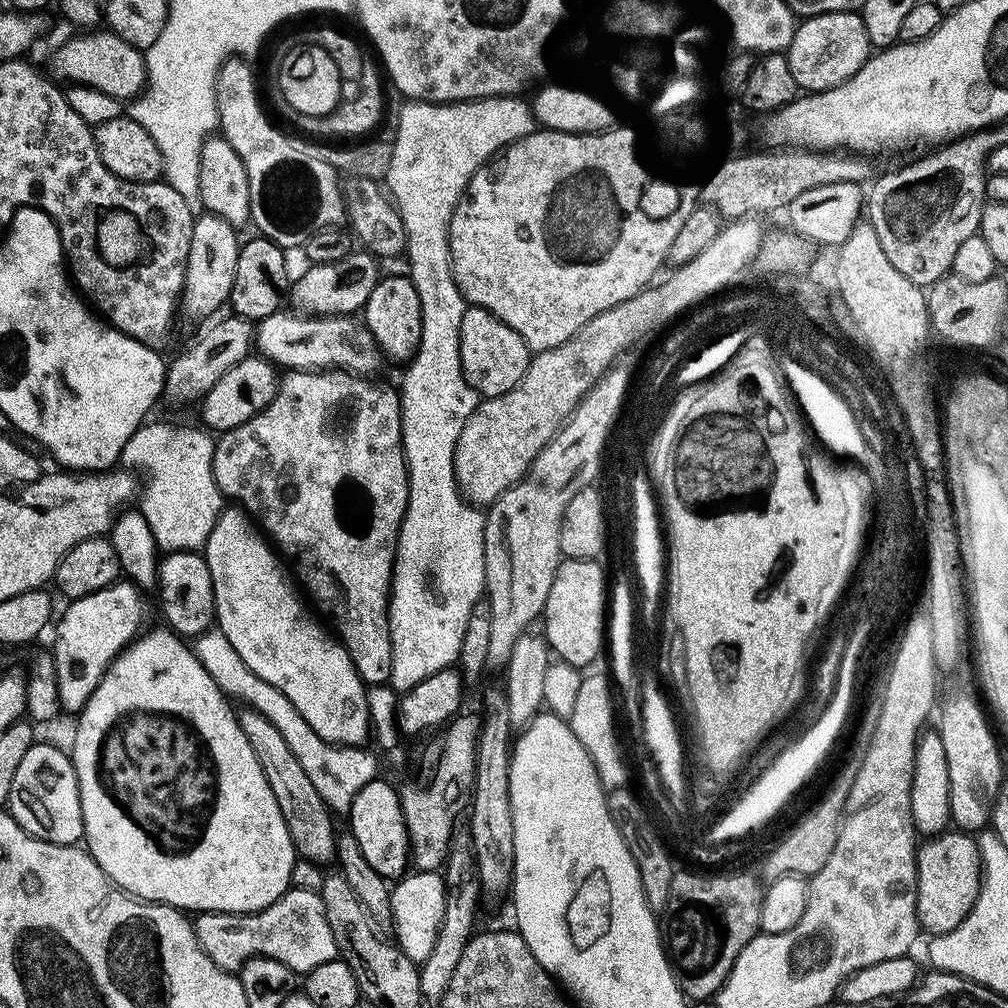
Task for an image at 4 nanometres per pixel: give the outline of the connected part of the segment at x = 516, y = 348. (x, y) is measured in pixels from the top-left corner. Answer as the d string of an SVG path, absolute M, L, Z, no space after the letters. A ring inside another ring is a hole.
M465 307L460 331L460 361L462 374L477 397L501 396L514 390L514 386L518 386L518 382L522 382L526 374L529 359L526 342L522 342L519 334L510 330L506 322L502 322L485 308Z

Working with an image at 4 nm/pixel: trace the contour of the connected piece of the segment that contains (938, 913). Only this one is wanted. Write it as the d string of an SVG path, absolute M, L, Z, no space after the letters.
M945 830L919 845L916 854L916 916L920 927L932 936L941 936L954 930L974 906L982 887L982 861L979 843L963 830Z

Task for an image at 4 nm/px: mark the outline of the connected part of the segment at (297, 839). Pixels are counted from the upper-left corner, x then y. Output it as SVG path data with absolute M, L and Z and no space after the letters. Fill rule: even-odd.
M244 706L239 709L242 734L250 742L258 762L262 766L262 774L266 774L266 782L270 782L270 790L274 790L274 802L278 802L278 810L282 810L286 826L290 830L292 844L296 848L297 857L308 862L326 866L336 860L336 835L337 826L332 825L333 813L329 811L326 802L322 800L322 794L314 790L314 782L302 770L298 758L294 758L290 746L286 746L286 738L270 726L270 722L262 714L258 714L253 708Z

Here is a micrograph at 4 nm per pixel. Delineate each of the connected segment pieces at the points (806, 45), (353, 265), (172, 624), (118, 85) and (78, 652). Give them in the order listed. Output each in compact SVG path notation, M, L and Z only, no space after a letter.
M859 11L831 12L801 19L795 40L786 49L790 66L794 70L797 89L805 93L825 92L842 86L873 55L874 49Z
M354 250L333 264L308 264L305 272L297 280L295 277L291 285L291 307L306 316L351 317L363 309L366 298L370 298L370 290L379 282L382 269L378 265L377 258L365 250Z
M199 551L167 553L159 561L155 587L160 588L160 612L164 615L163 623L177 636L195 638L216 624L214 578L210 578L208 559Z
M88 30L76 35L80 36L66 41L52 56L51 75L57 81L68 80L69 85L86 84L90 88L102 90L102 94L110 94L121 102L139 97L148 79L144 52L141 49L107 30Z
M117 582L71 601L64 613L55 621L56 681L60 707L65 713L78 714L94 694L98 682L115 662L117 656L141 635L148 608L144 605L145 593L131 582Z

